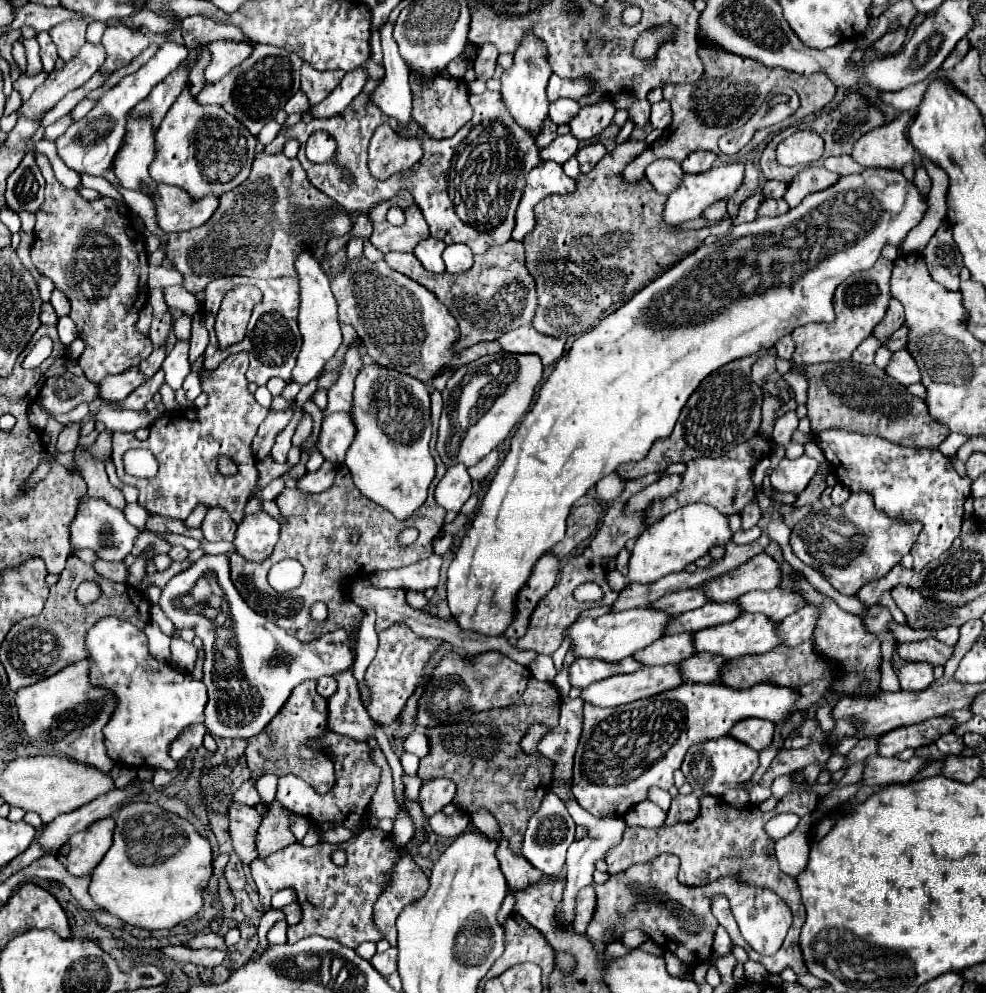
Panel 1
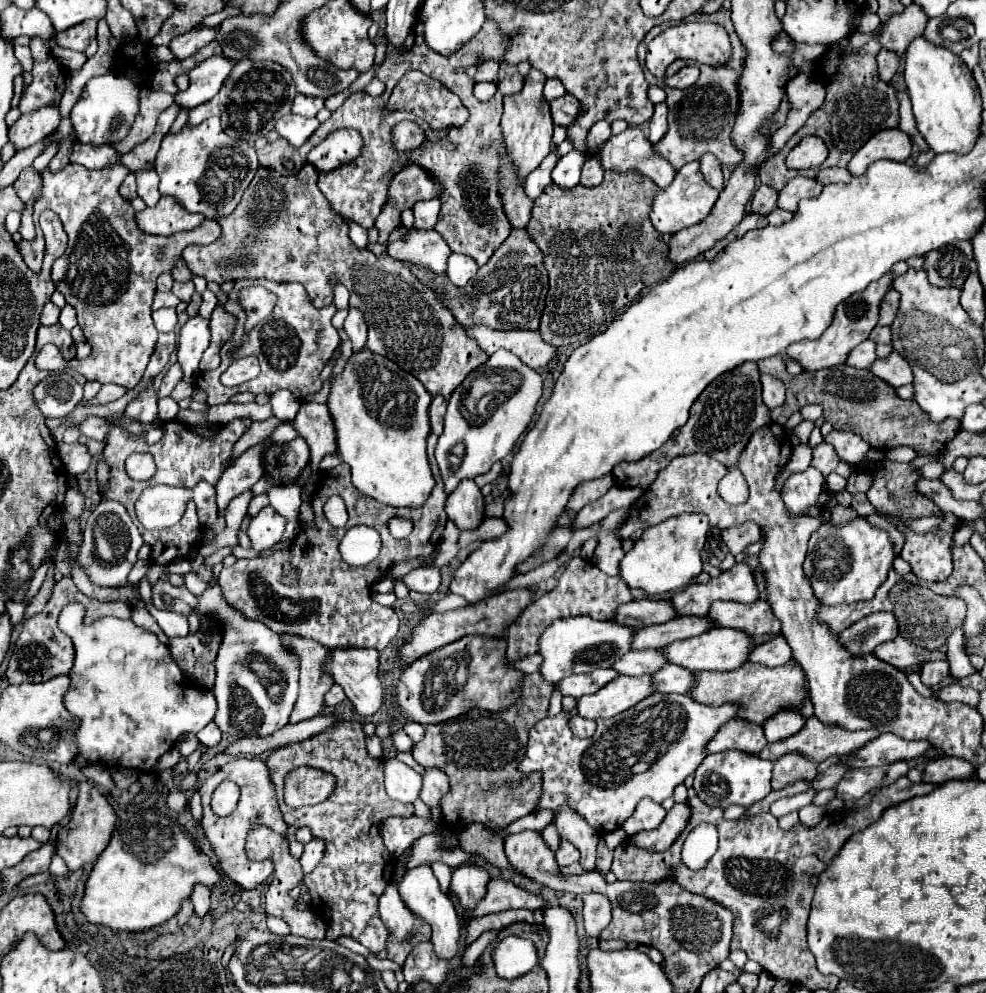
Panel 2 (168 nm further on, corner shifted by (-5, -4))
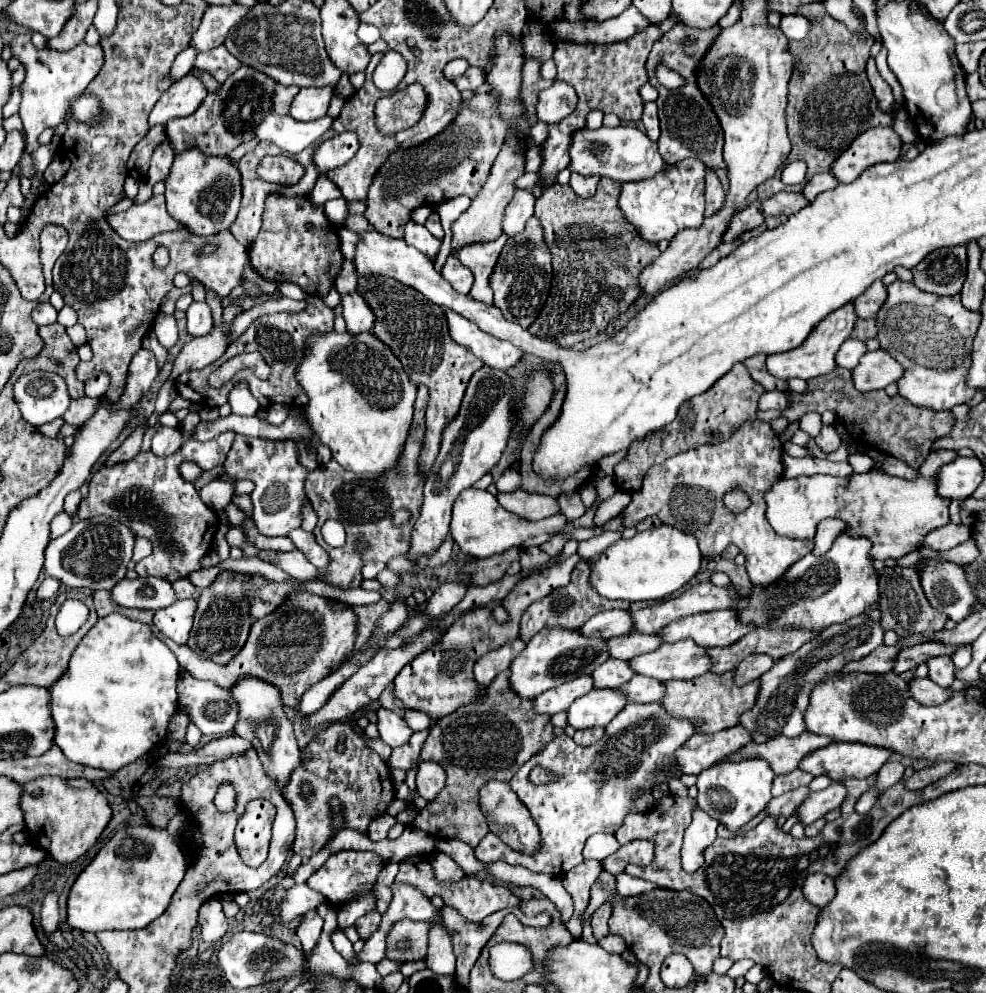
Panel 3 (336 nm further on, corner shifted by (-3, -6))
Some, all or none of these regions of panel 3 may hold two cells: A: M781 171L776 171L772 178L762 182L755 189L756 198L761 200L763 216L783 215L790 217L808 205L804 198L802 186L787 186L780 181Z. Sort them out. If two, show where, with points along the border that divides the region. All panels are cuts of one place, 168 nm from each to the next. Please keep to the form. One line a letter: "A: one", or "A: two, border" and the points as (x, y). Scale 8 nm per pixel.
A: two, border (800, 193), (786, 190), (778, 191), (761, 201)

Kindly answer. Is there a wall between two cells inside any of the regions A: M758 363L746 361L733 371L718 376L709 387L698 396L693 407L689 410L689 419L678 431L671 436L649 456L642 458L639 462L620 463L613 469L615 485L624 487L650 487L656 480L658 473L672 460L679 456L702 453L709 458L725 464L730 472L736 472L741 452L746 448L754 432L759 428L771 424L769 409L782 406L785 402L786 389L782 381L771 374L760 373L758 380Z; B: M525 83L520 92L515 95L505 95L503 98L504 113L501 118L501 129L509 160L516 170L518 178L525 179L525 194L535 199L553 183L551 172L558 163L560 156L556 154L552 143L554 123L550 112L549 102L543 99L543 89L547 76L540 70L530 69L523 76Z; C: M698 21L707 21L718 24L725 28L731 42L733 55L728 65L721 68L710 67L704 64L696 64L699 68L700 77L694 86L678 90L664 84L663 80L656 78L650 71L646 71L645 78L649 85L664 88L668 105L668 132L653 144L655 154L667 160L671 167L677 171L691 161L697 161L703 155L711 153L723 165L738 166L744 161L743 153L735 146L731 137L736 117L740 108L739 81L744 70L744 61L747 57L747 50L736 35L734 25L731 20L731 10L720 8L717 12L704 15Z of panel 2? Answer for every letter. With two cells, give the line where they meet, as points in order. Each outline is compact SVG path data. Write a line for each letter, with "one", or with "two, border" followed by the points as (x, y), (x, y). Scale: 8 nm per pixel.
A: two, border (760, 380), (762, 400), (768, 409)
B: two, border (553, 148), (539, 164), (524, 178)
C: one

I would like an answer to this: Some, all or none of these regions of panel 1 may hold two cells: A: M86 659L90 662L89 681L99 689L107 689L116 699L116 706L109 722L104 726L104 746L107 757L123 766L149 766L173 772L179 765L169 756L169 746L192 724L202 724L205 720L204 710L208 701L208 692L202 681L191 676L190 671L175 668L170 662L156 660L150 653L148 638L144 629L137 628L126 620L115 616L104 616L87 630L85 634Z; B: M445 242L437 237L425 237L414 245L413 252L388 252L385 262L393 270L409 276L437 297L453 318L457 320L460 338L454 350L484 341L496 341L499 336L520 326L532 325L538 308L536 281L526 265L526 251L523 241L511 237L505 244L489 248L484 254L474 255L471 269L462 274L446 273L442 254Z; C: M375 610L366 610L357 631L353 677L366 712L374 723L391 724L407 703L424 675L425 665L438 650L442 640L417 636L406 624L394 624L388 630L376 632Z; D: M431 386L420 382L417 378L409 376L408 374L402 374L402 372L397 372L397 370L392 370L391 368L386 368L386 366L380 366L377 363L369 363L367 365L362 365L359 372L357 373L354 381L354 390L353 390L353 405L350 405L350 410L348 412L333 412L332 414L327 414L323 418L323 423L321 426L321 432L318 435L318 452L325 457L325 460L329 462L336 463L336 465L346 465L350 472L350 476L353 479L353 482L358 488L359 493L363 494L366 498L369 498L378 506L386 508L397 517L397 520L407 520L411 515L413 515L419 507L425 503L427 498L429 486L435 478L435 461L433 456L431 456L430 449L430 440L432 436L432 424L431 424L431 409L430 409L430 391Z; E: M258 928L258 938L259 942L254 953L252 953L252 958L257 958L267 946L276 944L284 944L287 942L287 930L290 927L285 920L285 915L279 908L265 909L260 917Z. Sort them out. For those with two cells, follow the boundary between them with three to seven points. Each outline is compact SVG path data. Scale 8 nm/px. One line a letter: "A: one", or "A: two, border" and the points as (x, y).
A: one
B: two, border (412, 252), (427, 270), (435, 273), (445, 273)
C: two, border (379, 633), (375, 655), (364, 672), (363, 679), (370, 694), (367, 705)
D: two, border (348, 412), (353, 425), (353, 438), (345, 452), (343, 463)
E: two, border (284, 919), (278, 920), (266, 932), (266, 939), (269, 942)

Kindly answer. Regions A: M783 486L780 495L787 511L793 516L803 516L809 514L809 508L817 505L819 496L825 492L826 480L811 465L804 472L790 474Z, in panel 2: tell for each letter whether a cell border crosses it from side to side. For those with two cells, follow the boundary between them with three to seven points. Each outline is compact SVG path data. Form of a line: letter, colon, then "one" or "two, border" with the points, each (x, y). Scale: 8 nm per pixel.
A: one

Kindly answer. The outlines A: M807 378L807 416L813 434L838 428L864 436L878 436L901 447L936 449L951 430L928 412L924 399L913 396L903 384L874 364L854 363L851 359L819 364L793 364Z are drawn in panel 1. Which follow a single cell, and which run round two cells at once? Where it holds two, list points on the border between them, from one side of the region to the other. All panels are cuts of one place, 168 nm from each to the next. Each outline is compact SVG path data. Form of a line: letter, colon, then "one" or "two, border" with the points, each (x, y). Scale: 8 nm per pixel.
A: one

